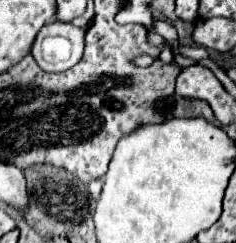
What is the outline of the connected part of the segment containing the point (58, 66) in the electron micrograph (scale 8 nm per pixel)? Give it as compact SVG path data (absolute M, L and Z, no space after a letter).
M45 24L31 46L31 56L45 72L63 72L81 60L83 36L85 30L73 24Z

